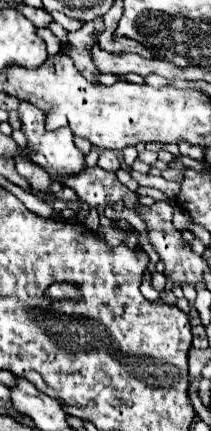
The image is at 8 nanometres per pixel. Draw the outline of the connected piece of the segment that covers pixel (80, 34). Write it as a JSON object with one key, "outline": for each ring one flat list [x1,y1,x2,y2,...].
{"outline":[[103,18,99,20,91,20,91,22,81,22,81,28,75,32,67,32,67,44,61,44,61,50,67,52,67,56,71,56,71,60,75,62,75,68,93,84,97,82,97,76,101,74,97,70,97,66,93,64,93,56,91,56,91,48,93,44,99,40,97,36,101,36,105,30]]}

